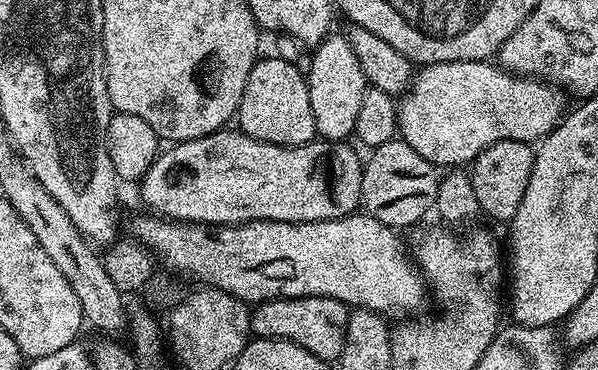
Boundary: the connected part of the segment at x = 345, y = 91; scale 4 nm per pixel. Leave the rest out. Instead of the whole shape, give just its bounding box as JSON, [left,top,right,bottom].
[308,34,368,141]

